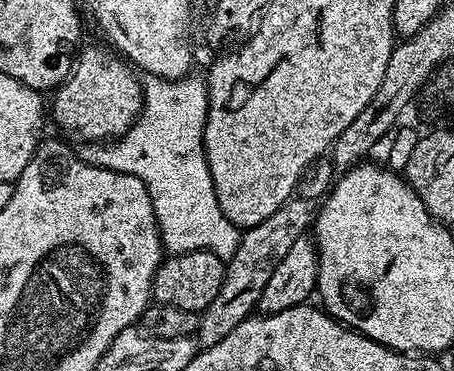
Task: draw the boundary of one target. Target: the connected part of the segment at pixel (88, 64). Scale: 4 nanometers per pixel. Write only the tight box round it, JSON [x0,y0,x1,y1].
[51,45,142,143]

